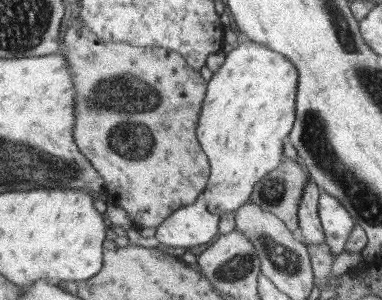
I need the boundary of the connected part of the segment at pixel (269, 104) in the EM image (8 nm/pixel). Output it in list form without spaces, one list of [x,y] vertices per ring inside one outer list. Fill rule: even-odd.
[[[255,41],[238,44],[225,55],[223,65],[208,81],[197,126],[197,137],[211,161],[209,183],[194,204],[173,212],[156,229],[161,246],[181,252],[213,241],[222,214],[247,204],[257,183],[281,165],[285,137],[295,123],[298,76],[293,61]]]

